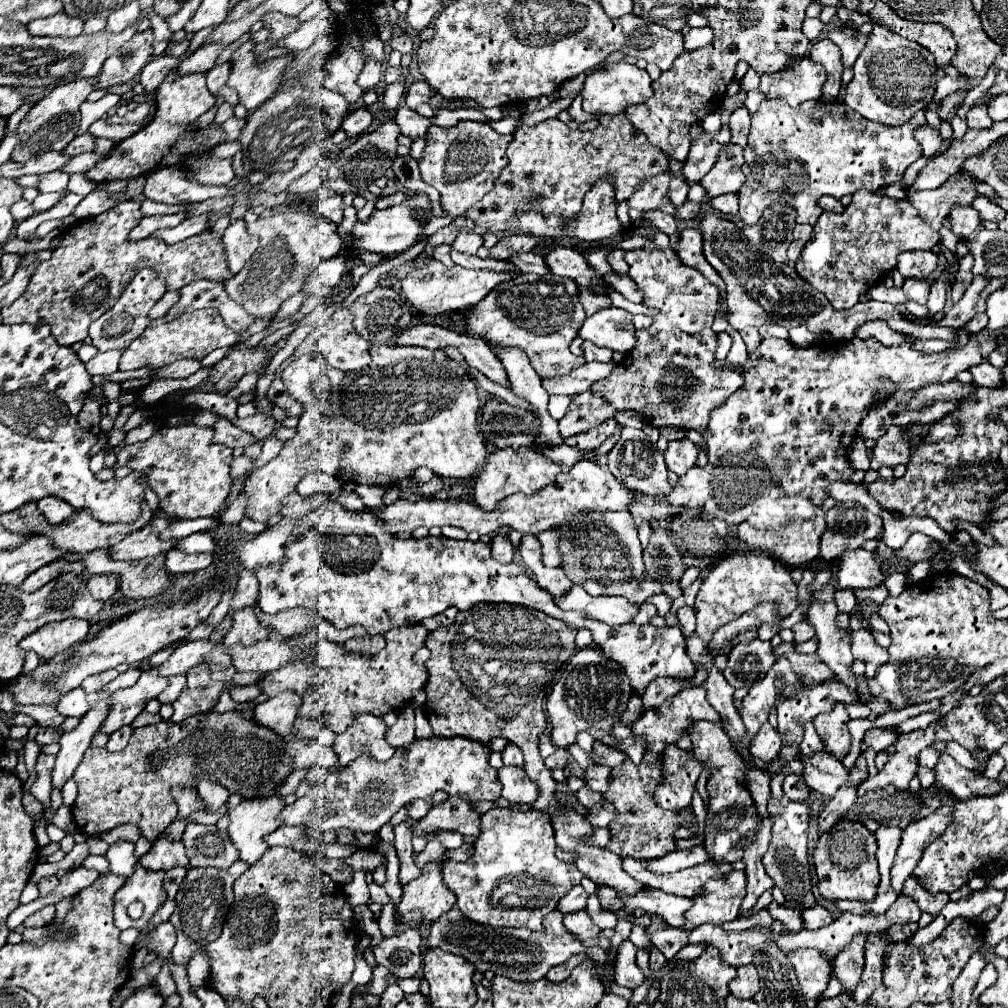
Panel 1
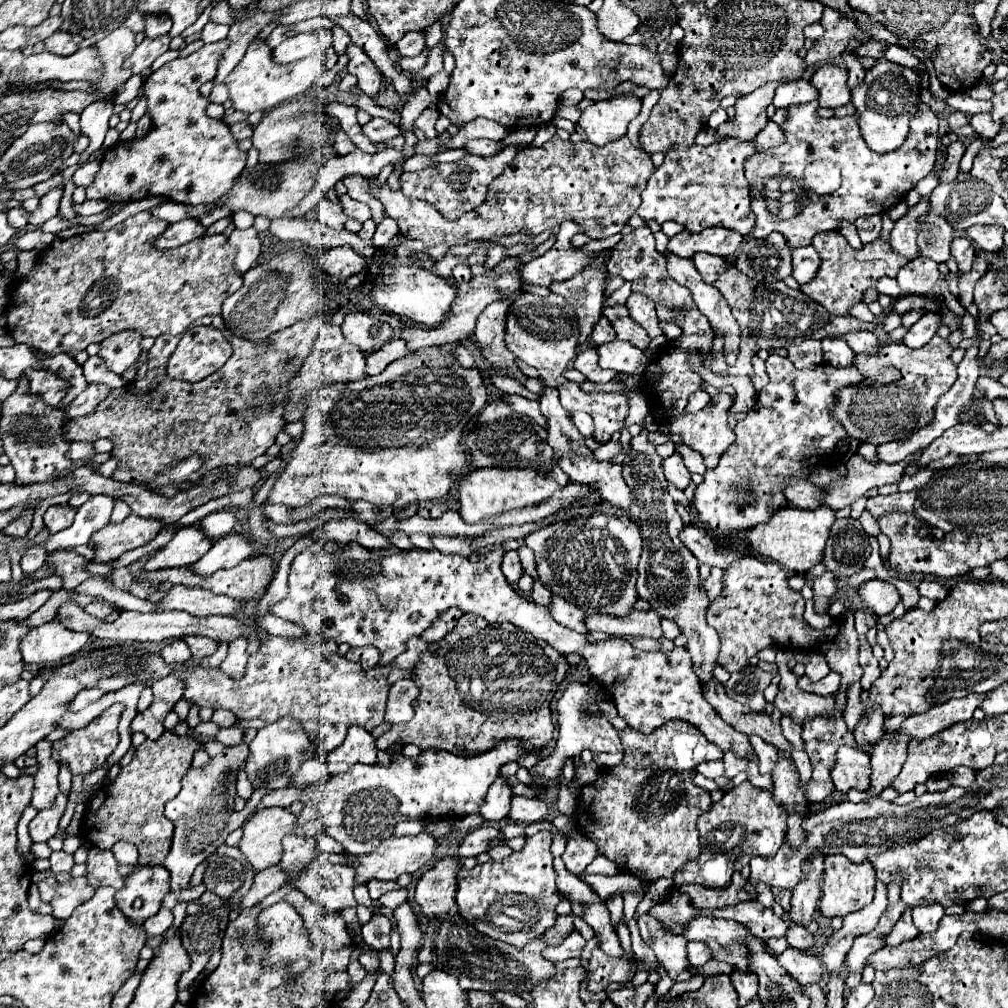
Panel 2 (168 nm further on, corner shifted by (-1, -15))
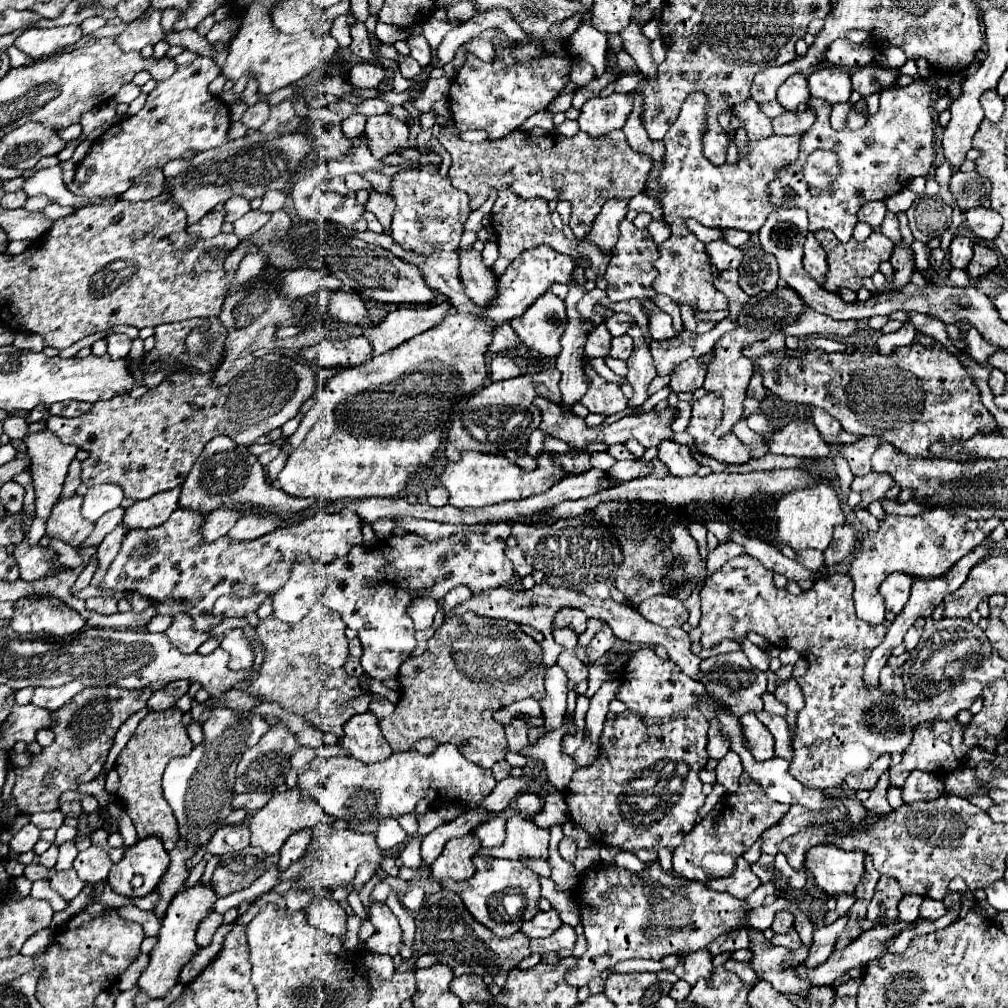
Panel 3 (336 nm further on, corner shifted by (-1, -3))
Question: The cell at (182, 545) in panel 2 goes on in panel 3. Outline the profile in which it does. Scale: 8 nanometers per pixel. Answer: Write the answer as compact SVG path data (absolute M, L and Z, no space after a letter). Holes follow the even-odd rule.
M221 507L213 513L209 513L203 523L203 539L207 543L213 543L215 539L227 535L227 531L233 527L233 523L237 523L237 519L241 519L243 515L245 515L245 511L229 509L229 507Z

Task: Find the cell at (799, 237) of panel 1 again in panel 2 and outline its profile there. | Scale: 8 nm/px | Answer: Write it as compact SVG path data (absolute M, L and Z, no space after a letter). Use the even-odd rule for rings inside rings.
M807 245L801 249L793 249L793 277L799 281L799 285L811 281L819 269L819 253Z

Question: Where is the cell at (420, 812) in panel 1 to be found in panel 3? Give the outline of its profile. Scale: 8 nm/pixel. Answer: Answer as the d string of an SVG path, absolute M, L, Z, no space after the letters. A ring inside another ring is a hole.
M393 817L383 819L379 823L379 829L373 835L377 835L377 847L381 847L385 851L389 851L389 849L405 843L405 839L407 839L407 833L401 829L399 821L393 819Z

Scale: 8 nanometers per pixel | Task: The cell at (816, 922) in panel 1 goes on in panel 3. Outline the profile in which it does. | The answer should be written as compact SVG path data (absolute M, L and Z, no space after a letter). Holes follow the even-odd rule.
M777 911L775 919L771 923L771 929L775 933L787 933L789 927L793 927L793 923L795 923L795 915L793 913L789 913L789 911Z

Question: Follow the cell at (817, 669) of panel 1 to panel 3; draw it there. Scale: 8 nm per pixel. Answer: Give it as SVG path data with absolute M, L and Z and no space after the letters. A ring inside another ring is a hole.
M743 641L743 651L747 651L747 657L749 657L749 661L755 669L761 671L769 669L771 658L763 649L752 644L750 641Z

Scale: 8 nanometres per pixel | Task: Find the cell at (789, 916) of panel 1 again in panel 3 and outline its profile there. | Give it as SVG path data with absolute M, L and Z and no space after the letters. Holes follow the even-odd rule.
M659 861L649 863L641 873L631 873L613 865L593 867L583 873L583 877L579 875L573 897L577 899L581 923L589 941L577 967L565 973L565 981L577 989L623 959L639 957L659 961L665 955L705 949L721 933L745 927L745 901L726 892L715 892L703 883L683 883L681 875L673 871L665 873Z

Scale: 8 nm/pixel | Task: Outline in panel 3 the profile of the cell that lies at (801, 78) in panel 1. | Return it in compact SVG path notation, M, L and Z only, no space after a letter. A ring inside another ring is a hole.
M801 73L791 75L779 89L777 89L777 101L783 105L787 111L795 111L799 103L809 99L809 87L807 79Z

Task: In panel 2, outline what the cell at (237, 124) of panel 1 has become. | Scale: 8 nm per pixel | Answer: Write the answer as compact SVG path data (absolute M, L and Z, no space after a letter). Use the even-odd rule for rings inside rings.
M243 121L243 123L235 123L235 125L231 127L231 135L233 135L237 141L243 141L243 139L249 139L249 137L253 135L253 129L251 129L251 125L247 125L245 121Z

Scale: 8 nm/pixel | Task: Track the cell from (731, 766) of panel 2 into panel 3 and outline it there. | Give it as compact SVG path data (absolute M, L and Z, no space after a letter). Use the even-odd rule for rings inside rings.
M729 751L729 753L717 763L715 773L717 773L717 783L723 785L723 789L725 789L727 795L733 793L733 791L737 791L737 779L739 779L741 773L743 773L739 755L733 753L733 751Z

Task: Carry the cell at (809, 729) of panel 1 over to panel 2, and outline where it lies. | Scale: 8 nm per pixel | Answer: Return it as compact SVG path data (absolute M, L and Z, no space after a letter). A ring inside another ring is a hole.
M783 715L783 719L781 719L781 729L783 729L785 739L787 739L795 749L801 749L801 751L803 751L803 747L801 747L801 725L793 723L789 717Z

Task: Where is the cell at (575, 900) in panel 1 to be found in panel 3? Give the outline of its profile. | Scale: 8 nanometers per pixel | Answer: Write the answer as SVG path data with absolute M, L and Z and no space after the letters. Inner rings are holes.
M551 909L551 911L545 911L545 913L539 911L533 919L521 923L521 933L525 933L529 939L533 939L533 937L549 937L559 927L561 927L561 919Z

